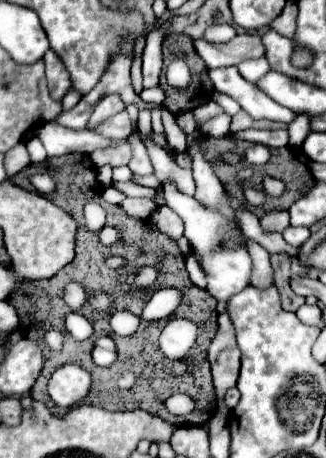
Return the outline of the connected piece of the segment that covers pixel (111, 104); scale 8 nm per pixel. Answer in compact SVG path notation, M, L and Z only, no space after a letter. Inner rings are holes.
M110 94L110 96L102 98L102 100L98 102L98 106L96 106L96 110L94 110L94 114L92 114L92 118L90 118L90 122L88 122L86 128L94 130L96 124L100 124L102 120L110 118L112 114L122 112L124 108L126 108L126 104L124 104L124 102L120 100L120 96L116 96L116 94Z

